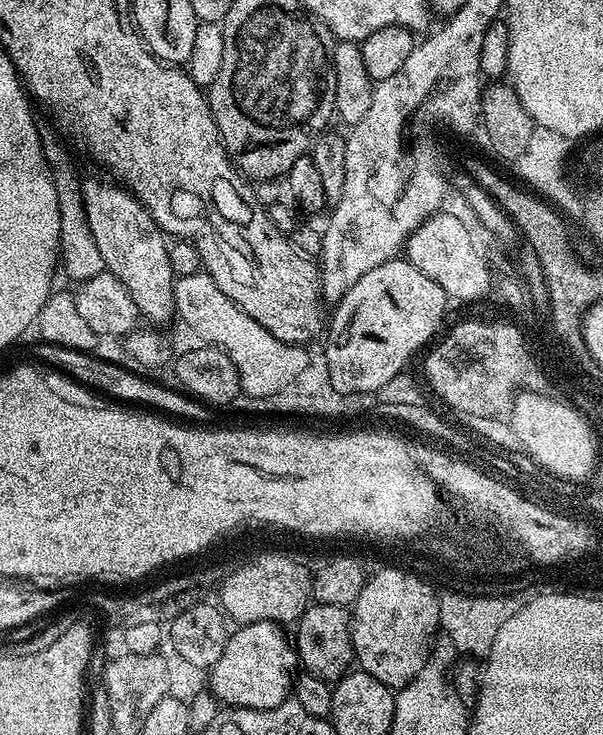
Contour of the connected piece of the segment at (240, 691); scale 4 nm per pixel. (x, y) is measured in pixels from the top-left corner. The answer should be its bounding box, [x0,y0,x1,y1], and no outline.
[210,620,294,708]

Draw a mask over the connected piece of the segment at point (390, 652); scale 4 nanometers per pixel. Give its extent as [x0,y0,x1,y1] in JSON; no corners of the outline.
[351,567,438,688]

